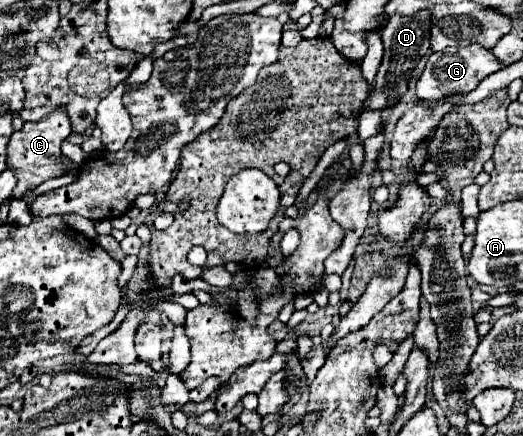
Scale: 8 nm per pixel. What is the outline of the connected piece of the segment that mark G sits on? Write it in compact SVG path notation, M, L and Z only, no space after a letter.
M470 44L466 48L458 48L458 50L440 50L440 52L432 52L428 56L428 64L416 84L416 96L426 102L438 102L444 96L452 96L452 94L466 94L470 90L474 90L474 86L478 86L478 82L482 78L486 78L488 74L500 70L502 64L496 60L496 56L476 44Z

